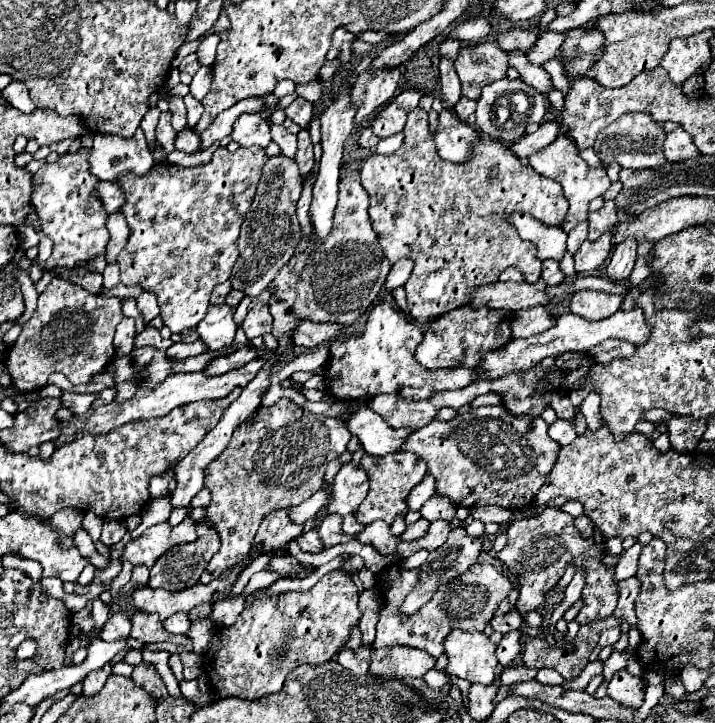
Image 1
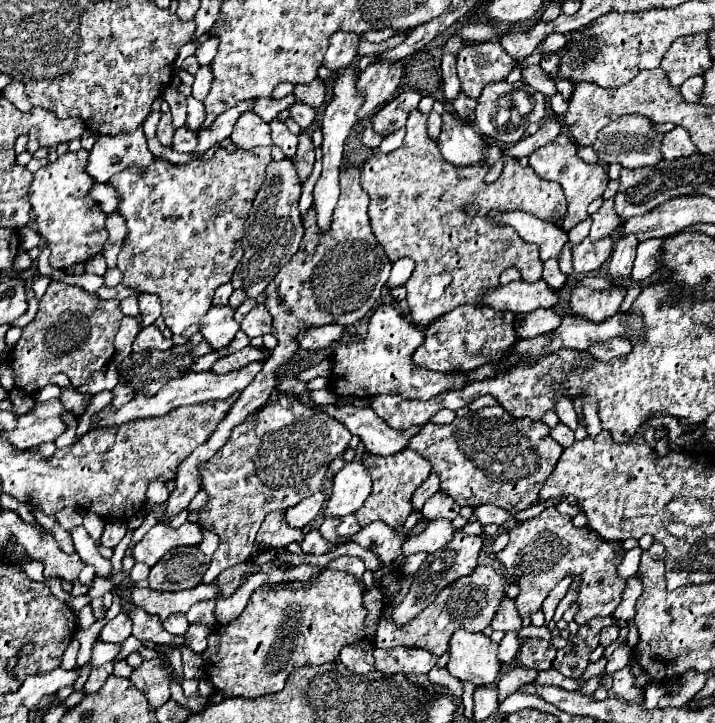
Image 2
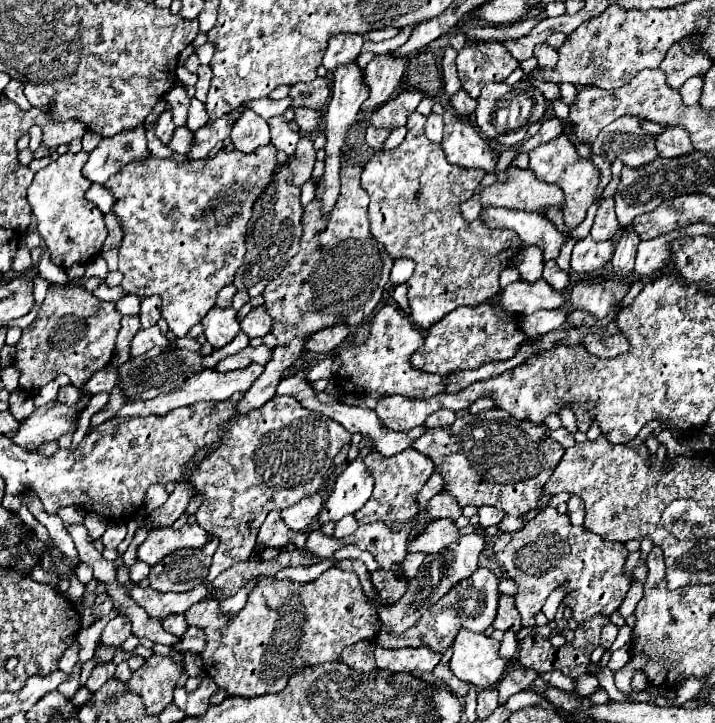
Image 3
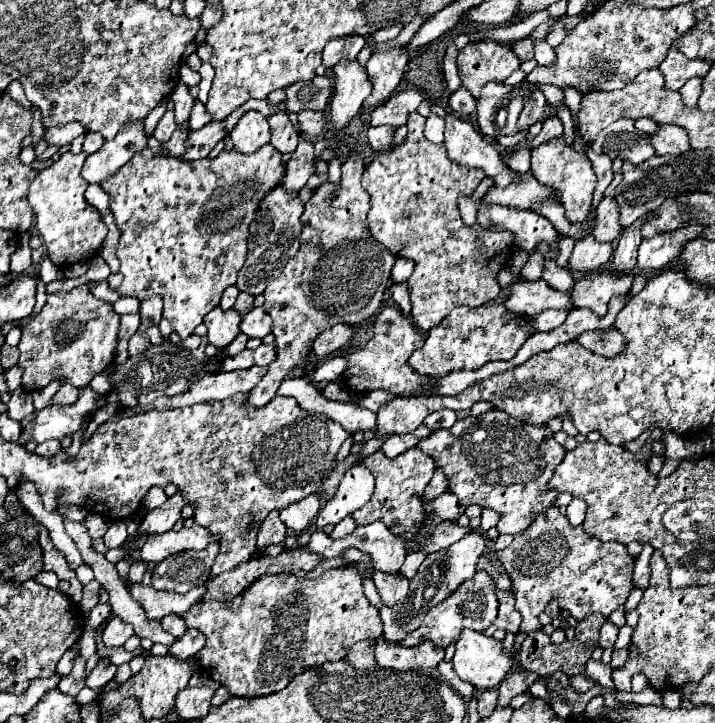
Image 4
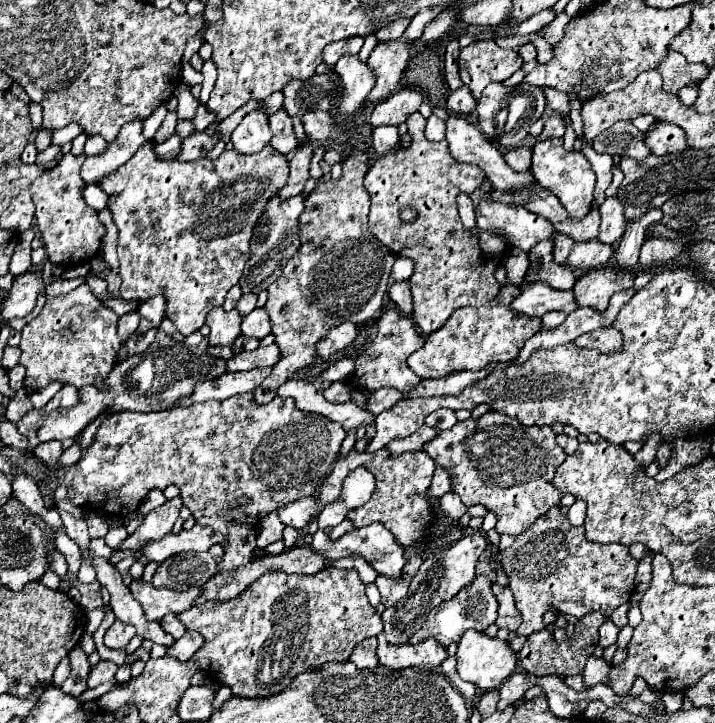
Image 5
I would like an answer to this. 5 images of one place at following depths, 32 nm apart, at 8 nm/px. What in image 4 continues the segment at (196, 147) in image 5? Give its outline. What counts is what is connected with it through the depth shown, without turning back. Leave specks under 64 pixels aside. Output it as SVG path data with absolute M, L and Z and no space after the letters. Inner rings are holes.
M214 120L200 130L192 132L192 140L188 140L188 152L182 156L184 160L200 160L206 158L208 152L216 146L216 142L224 140L228 130L224 128L224 120Z

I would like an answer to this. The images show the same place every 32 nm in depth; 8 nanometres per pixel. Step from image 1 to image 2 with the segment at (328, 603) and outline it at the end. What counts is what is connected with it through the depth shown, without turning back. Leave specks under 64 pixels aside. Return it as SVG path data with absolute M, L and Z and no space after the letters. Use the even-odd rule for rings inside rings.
M326 570L322 576L310 586L302 590L282 590L276 584L258 588L252 596L244 612L228 626L220 626L214 618L214 600L200 602L186 612L188 622L202 622L210 624L208 648L202 652L202 658L208 668L208 676L216 690L224 696L240 696L240 698L260 698L266 694L280 692L290 672L304 664L326 664L334 662L340 654L342 646L352 644L354 640L364 638L362 622L366 610L362 608L362 588L358 586L356 578L348 572Z

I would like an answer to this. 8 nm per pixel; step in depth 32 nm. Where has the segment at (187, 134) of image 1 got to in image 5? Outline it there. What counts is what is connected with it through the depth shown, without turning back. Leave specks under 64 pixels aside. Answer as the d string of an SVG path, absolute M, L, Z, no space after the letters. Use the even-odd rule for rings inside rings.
M174 132L166 142L154 146L156 156L160 156L160 158L178 158L178 154L182 152L182 140L184 138L178 132Z

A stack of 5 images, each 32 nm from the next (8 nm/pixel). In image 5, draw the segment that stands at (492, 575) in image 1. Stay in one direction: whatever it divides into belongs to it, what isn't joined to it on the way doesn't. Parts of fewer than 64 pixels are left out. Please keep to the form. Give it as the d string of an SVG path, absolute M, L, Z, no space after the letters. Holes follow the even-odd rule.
M478 574L452 600L446 600L440 606L432 608L428 612L428 616L426 616L424 626L408 640L408 644L418 644L418 642L422 642L426 638L434 638L434 640L438 640L438 644L450 646L452 642L458 642L460 636L470 628L474 628L478 632L484 632L490 624L494 624L496 610L498 610L498 602L496 602L496 598L492 594L492 580L488 576L484 576L484 574Z

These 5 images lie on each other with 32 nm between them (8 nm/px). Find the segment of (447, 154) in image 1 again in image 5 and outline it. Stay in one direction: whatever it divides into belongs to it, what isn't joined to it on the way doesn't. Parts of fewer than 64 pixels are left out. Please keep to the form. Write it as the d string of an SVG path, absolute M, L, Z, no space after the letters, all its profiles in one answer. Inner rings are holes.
M450 114L448 120L446 120L446 142L448 142L448 150L450 150L450 156L462 164L474 164L478 168L484 170L486 178L492 182L494 188L500 188L500 190L508 190L508 188L518 188L518 186L526 186L534 180L532 172L514 172L506 162L504 162L504 156L500 154L498 148L494 148L494 144L482 134L478 132L468 120L464 120L462 116L456 116L456 114Z

